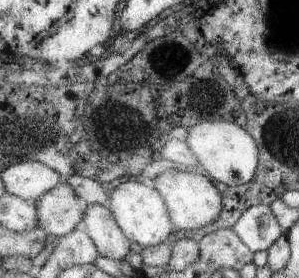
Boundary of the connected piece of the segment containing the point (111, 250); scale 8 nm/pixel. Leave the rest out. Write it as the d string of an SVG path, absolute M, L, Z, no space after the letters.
M87 205L80 222L100 256L108 259L123 259L130 250L130 243L120 231L109 208L102 205Z

